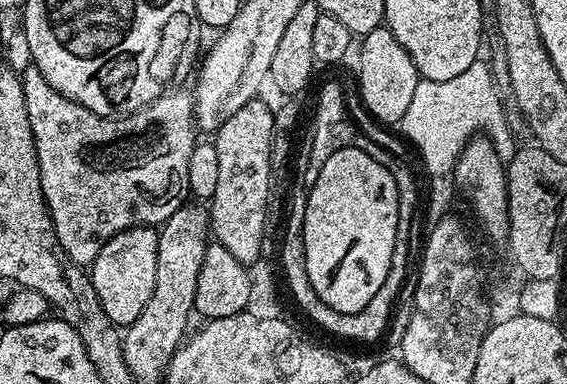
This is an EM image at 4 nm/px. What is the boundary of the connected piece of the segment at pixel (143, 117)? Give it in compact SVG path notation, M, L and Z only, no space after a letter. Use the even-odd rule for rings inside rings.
M28 66L28 69L22 72L22 79L24 81L24 97L26 98L26 114L30 118L30 130L34 138L36 157L40 167L42 194L48 204L49 212L52 213L52 225L56 231L58 242L75 264L90 266L94 262L94 258L98 258L104 243L117 236L122 230L164 225L189 199L188 171L190 170L190 158L198 143L198 137L196 137L198 132L194 127L193 93L191 91L169 90L154 102L142 106L136 112L130 112L122 116L99 116L94 114L94 110L86 110L86 106L58 94L58 90L54 90L54 86L50 86L50 82L46 82L46 78L42 78L42 74L35 66Z

